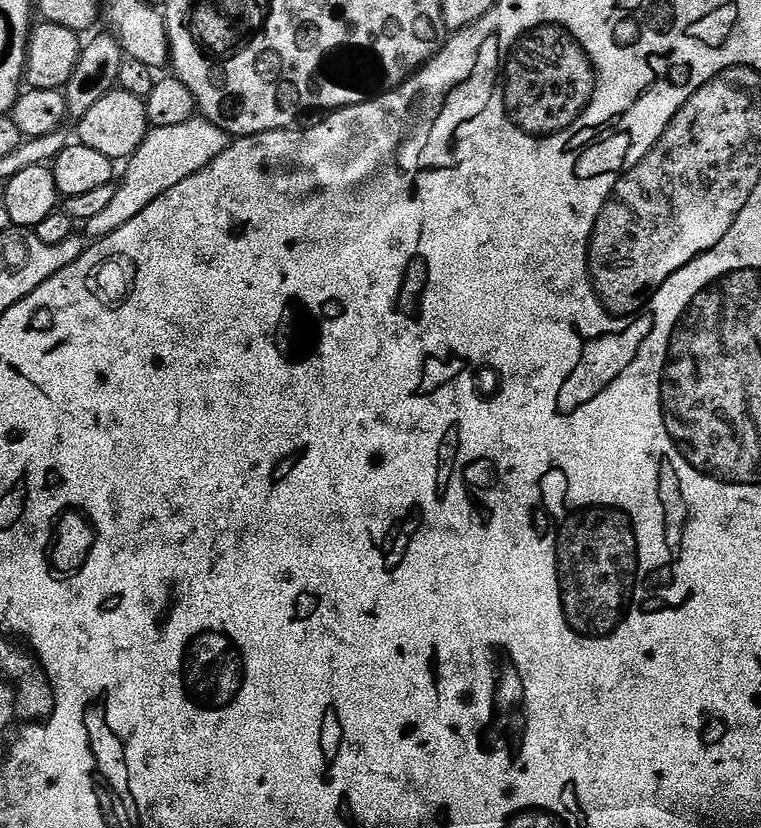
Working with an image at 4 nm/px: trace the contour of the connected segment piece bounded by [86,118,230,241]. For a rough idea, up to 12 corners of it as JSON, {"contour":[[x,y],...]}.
{"contour":[[203,118],[152,128],[91,239],[122,230],[226,150]]}

